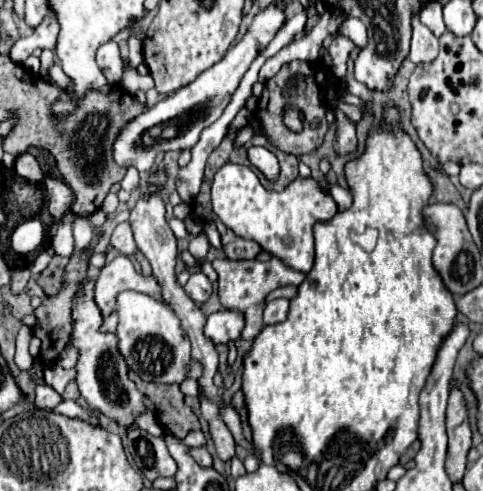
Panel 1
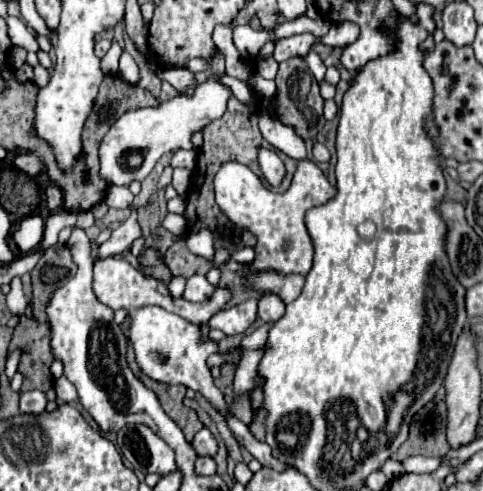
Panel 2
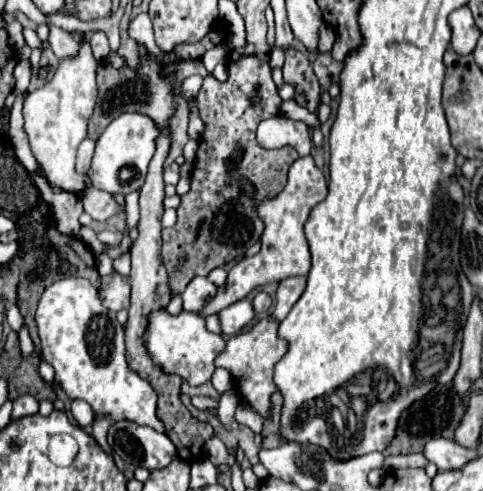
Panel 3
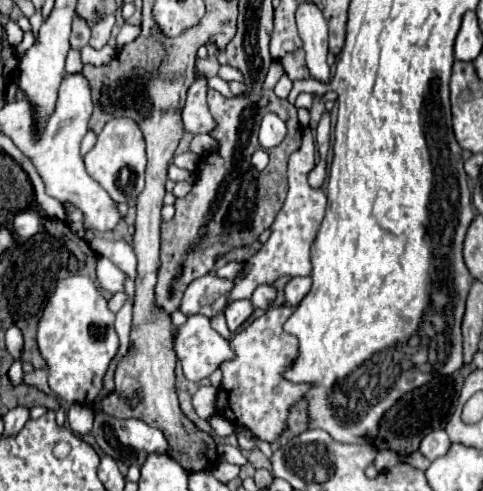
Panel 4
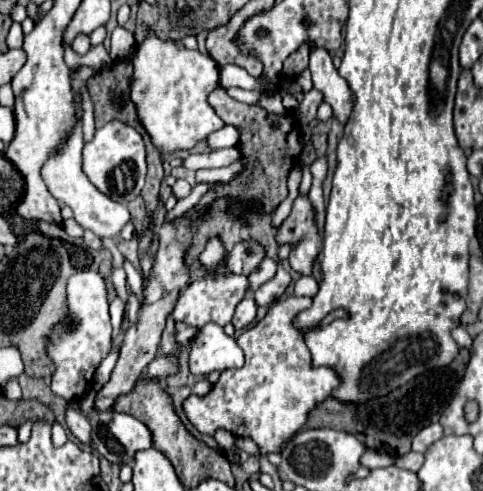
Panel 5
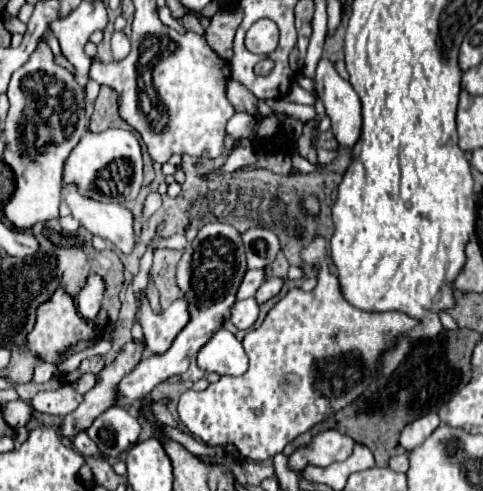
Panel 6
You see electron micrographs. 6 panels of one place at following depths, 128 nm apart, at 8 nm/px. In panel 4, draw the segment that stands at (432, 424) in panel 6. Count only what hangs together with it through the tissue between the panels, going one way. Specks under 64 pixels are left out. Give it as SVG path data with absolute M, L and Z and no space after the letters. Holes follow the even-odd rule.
M432 430L430 434L424 436L422 444L420 444L420 452L428 458L428 460L436 460L440 456L448 454L448 448L452 446L448 434L444 430Z

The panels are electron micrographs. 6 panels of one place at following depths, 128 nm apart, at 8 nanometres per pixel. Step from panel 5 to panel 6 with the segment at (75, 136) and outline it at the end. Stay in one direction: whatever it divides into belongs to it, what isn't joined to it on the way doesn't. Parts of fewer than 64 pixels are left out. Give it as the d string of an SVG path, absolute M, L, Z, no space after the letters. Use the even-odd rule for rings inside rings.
M74 184L62 186L62 198L72 210L72 216L92 234L110 240L114 246L118 246L124 254L128 254L136 242L132 232L132 212L124 208L122 204L110 204L110 202L98 202L88 200L86 196L78 194L78 188Z

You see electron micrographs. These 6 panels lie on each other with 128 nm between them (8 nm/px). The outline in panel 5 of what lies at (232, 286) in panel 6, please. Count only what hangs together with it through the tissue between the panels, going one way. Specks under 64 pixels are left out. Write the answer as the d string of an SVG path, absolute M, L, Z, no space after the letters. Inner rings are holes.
M212 238L206 246L206 250L200 254L200 262L208 264L210 272L220 272L220 270L224 272L224 266L226 266L224 258L226 258L226 252L224 252L220 238ZM176 322L176 338L178 338L178 342L180 344L188 344L190 340L192 340L192 336L196 334L196 330L192 328L192 326L188 326L188 324L182 324L182 322ZM160 354L160 356L156 356L156 358L148 364L144 378L158 378L158 380L164 380L166 376L170 376L170 374L174 374L174 372L176 372L176 360Z

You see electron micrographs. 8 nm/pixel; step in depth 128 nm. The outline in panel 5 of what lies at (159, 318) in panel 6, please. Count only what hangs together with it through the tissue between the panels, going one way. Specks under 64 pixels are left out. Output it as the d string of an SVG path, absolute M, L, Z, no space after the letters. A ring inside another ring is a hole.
M124 260L124 270L128 274L128 286L130 286L130 290L142 300L142 292L144 292L144 278L142 278L142 274L128 260ZM208 274L192 284L188 284L188 288L180 294L178 304L174 308L174 320L178 322L186 322L188 326L204 326L208 322L214 322L218 326L224 326L226 322L232 320L234 308L236 304L244 298L244 294L248 292L248 278L246 276L238 276L238 274Z

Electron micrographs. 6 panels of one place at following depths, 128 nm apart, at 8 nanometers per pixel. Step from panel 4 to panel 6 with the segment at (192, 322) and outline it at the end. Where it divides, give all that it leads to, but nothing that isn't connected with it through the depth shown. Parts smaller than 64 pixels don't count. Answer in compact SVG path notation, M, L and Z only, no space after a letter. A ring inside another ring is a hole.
M220 328L198 352L198 368L216 374L242 376L248 370L248 356L244 346L232 332Z

